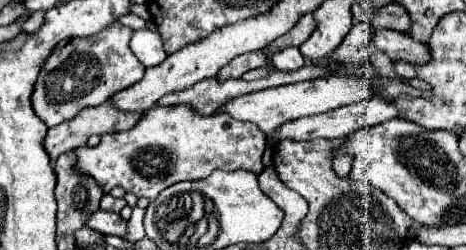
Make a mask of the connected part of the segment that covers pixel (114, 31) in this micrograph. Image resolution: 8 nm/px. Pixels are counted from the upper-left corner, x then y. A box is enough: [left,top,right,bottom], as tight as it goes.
[31,23,145,127]

